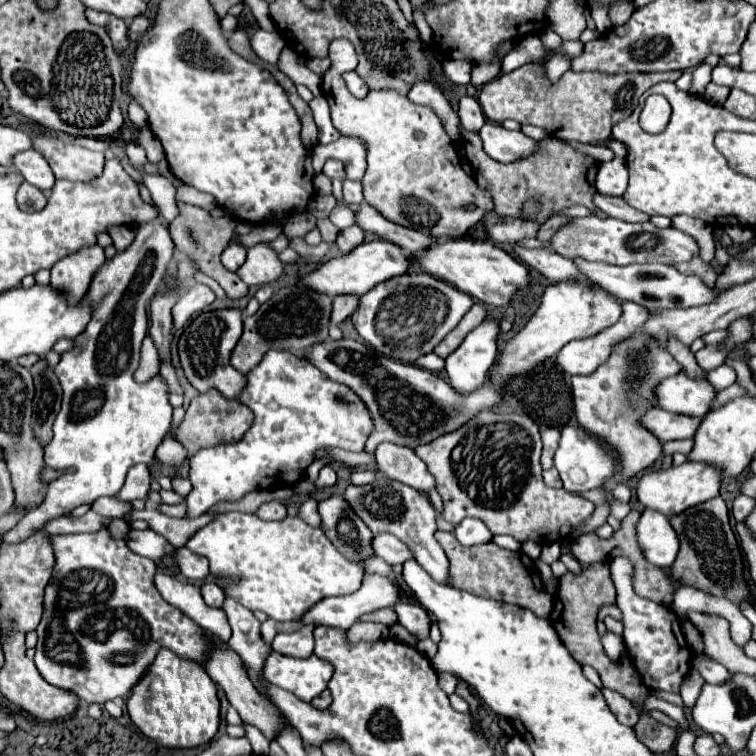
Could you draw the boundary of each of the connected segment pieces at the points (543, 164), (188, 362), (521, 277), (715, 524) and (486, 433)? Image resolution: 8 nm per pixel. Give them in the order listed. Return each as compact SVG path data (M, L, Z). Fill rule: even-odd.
M463 131L463 147L465 147L467 159L471 161L475 181L479 183L481 189L491 193L495 213L499 213L499 215L519 217L521 203L529 197L537 197L537 199L541 199L541 205L543 205L541 213L533 217L537 223L543 223L551 213L555 213L555 211L559 211L567 205L573 205L573 203L585 205L597 217L607 217L593 203L593 195L595 195L595 185L593 183L595 183L595 175L597 175L597 169L599 169L599 161L593 159L593 157L589 159L587 155L571 149L561 139L547 137L547 139L539 141L537 149L531 155L513 161L513 165L503 165L503 163L491 159L483 151L481 137L477 133L465 133Z
M219 309L219 311L201 313L183 331L183 335L179 337L179 359L181 359L181 365L185 369L189 383L199 393L205 393L213 387L229 399L241 395L247 382L246 376L243 373L237 373L229 365L229 355L233 347L237 345L241 333L243 333L241 309Z
M441 239L435 245L431 245L429 249L425 249L423 253L419 253L415 257L415 261L419 263L419 267L437 277L437 279L445 279L451 285L455 285L457 289L465 291L467 295L479 299L481 303L501 309L507 307L513 299L515 293L523 291L529 283L529 271L523 263L519 263L517 259L513 259L507 251L503 251L501 247L493 245L491 241L481 241L481 239Z
M723 497L709 499L681 515L673 515L671 525L681 541L677 561L671 565L671 575L675 581L713 595L723 595L733 603L741 603L745 597L749 597L749 589L743 579L741 549L731 531L729 511Z
M481 411L457 431L437 437L429 445L419 445L415 453L425 461L431 475L437 479L437 491L443 497L445 505L443 517L455 527L465 517L479 517L481 521L485 521L493 535L511 535L519 543L537 541L541 545L547 545L561 541L567 535L573 535L595 511L595 503L575 497L565 489L551 489L543 483L539 469L541 437L537 425L527 415L501 415ZM455 449L459 449L459 459L453 459Z

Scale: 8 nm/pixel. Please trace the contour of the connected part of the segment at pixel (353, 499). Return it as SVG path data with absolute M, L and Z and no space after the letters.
M379 477L371 485L355 487L351 485L343 497L349 501L349 505L355 509L355 513L367 523L367 527L377 533L393 533L399 541L405 541L405 545L411 549L413 559L437 581L439 585L449 585L449 561L441 545L435 541L433 533L437 531L435 517L437 511L433 509L429 497L425 493L415 491L413 487L391 481L387 477Z

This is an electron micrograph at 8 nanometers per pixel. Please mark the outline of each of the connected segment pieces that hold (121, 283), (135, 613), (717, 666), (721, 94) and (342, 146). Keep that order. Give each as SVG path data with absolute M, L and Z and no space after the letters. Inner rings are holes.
M161 219L137 227L137 237L133 245L121 253L117 253L111 261L105 261L103 267L95 273L87 293L81 301L85 301L91 311L91 321L87 323L85 331L73 339L73 349L61 355L59 365L55 367L55 375L63 387L63 401L61 411L53 423L53 439L45 447L45 465L55 471L61 471L55 481L49 483L45 501L31 509L19 523L13 527L3 541L17 543L23 541L27 535L33 535L47 519L61 517L71 513L75 507L83 503L93 503L97 497L115 495L121 485L125 483L127 471L137 465L149 465L155 459L155 449L167 435L171 427L171 403L169 403L169 387L161 375L155 375L147 383L137 383L133 373L139 369L139 351L141 341L149 327L147 305L161 285L163 273L167 263L173 257L173 241L169 237L169 229Z
M101 529L97 533L71 533L71 535L51 535L49 543L55 551L55 567L53 567L53 579L45 587L45 603L43 603L43 617L37 625L37 647L35 647L35 665L45 681L51 685L57 685L61 689L73 689L81 701L85 703L105 703L115 697L129 697L131 685L137 683L137 679L145 673L147 665L153 661L159 647L167 647L175 651L179 657L193 659L197 663L205 661L205 655L209 651L207 635L209 631L195 625L187 615L183 615L179 609L169 605L159 591L153 585L153 561L147 557L141 557L133 553L123 539L115 541L109 537L107 529ZM53 629L61 629L63 633L69 633L77 645L79 645L79 657L81 665L71 663L55 663L45 649L47 637L53 633ZM123 653L129 655L131 661L125 665L113 663L113 655Z
M697 653L697 655L695 655L693 667L701 673L701 677L703 677L707 683L719 683L719 681L729 679L729 671L727 671L721 663L703 657L703 653Z
M709 83L707 89L705 89L705 93L703 93L705 99L709 99L709 101L713 101L713 103L717 103L717 105L723 105L725 99L727 99L727 95L729 95L729 89L719 87L719 85L715 85L715 83Z
M339 137L329 145L317 145L313 149L313 169L315 173L321 171L325 159L339 159L345 165L347 179L359 181L365 175L365 143L357 137Z

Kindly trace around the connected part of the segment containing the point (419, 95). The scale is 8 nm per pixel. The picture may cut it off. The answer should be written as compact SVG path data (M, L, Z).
M420 80L412 86L408 97L414 103L431 107L441 117L445 131L451 140L453 142L461 140L459 130L461 121L440 88L430 82Z

